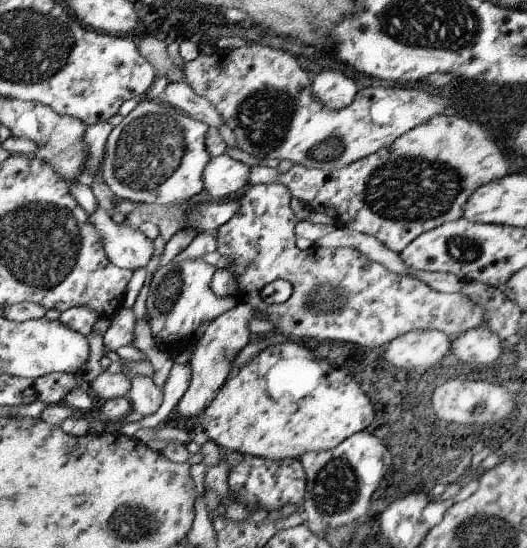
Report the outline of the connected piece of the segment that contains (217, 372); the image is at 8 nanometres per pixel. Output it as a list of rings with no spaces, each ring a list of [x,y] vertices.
[[[240,304],[236,308],[232,308],[230,312],[220,314],[216,320],[212,320],[210,324],[206,324],[204,334],[196,340],[194,344],[194,352],[192,358],[188,360],[190,370],[192,370],[192,378],[190,378],[190,386],[188,390],[182,394],[176,410],[180,416],[184,416],[186,420],[190,420],[192,416],[198,416],[206,410],[206,406],[218,396],[222,384],[226,382],[228,372],[232,370],[232,362],[236,358],[236,354],[250,344],[250,328],[248,328],[248,320],[254,318],[256,312],[248,306],[248,304]]]

